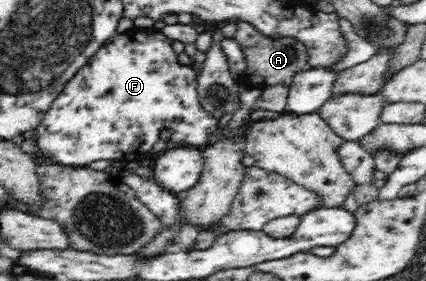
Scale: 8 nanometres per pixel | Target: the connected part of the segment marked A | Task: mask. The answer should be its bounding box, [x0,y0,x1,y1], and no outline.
[233,21,312,86]

